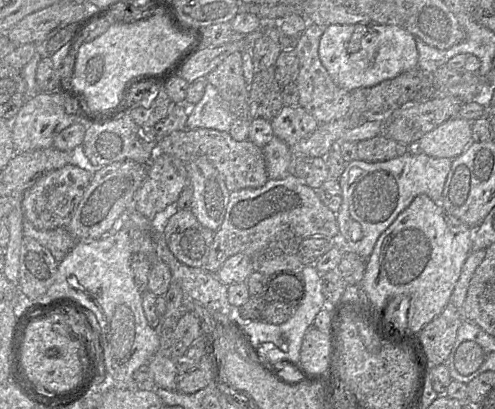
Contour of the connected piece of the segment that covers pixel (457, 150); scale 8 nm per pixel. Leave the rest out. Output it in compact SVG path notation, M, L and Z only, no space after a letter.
M453 117L426 133L414 149L431 157L454 159L472 142L471 127L472 122Z

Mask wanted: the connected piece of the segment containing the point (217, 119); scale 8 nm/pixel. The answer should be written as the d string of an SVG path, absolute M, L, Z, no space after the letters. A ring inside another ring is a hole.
M206 82L201 100L189 107L187 129L207 128L228 132L235 117L226 109L217 89Z

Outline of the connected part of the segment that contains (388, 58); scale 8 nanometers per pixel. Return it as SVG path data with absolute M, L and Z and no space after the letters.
M331 24L323 29L318 55L333 81L347 91L375 86L418 68L415 37L396 25Z

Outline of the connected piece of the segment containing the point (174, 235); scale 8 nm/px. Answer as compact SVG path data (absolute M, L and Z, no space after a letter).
M178 210L164 229L164 238L172 254L181 263L202 268L207 262L215 231L204 227L190 210Z

